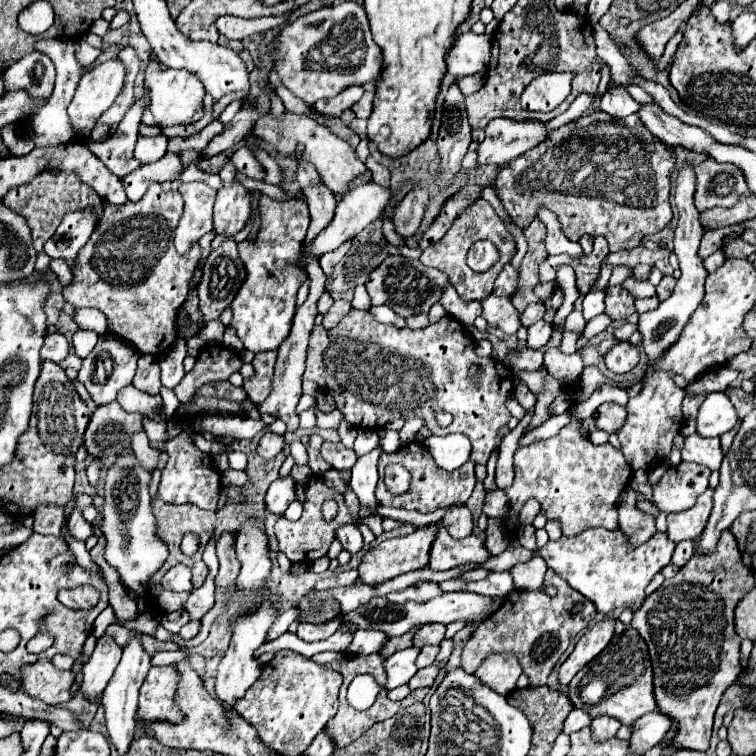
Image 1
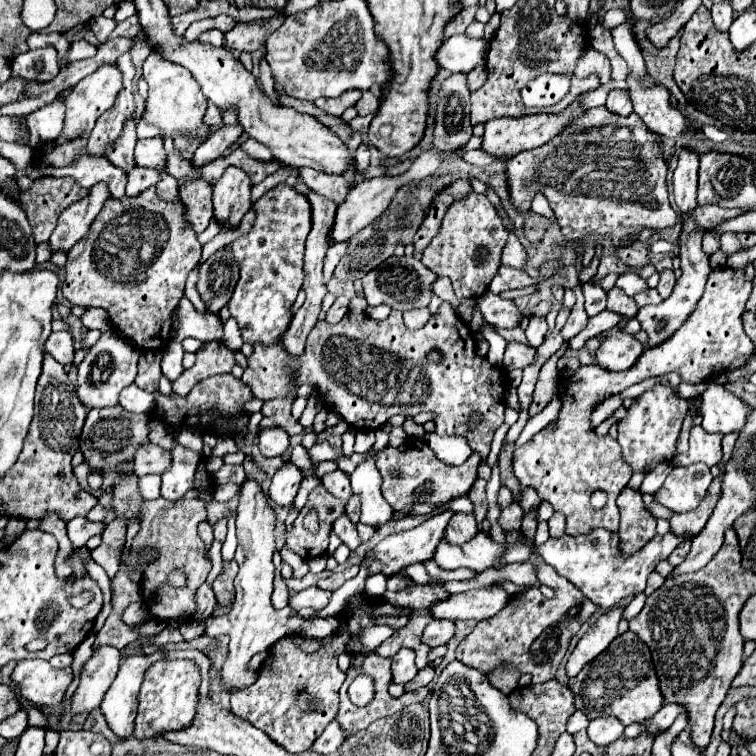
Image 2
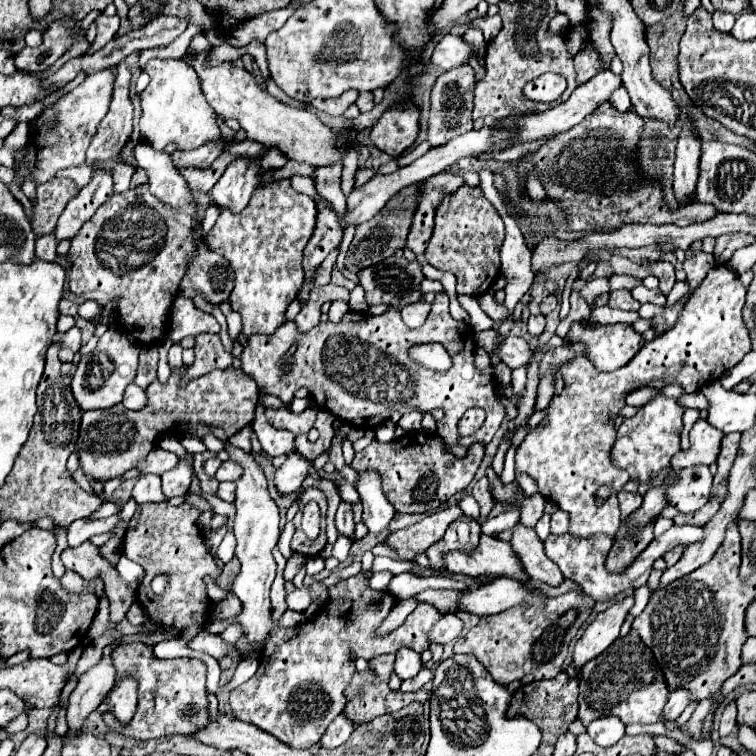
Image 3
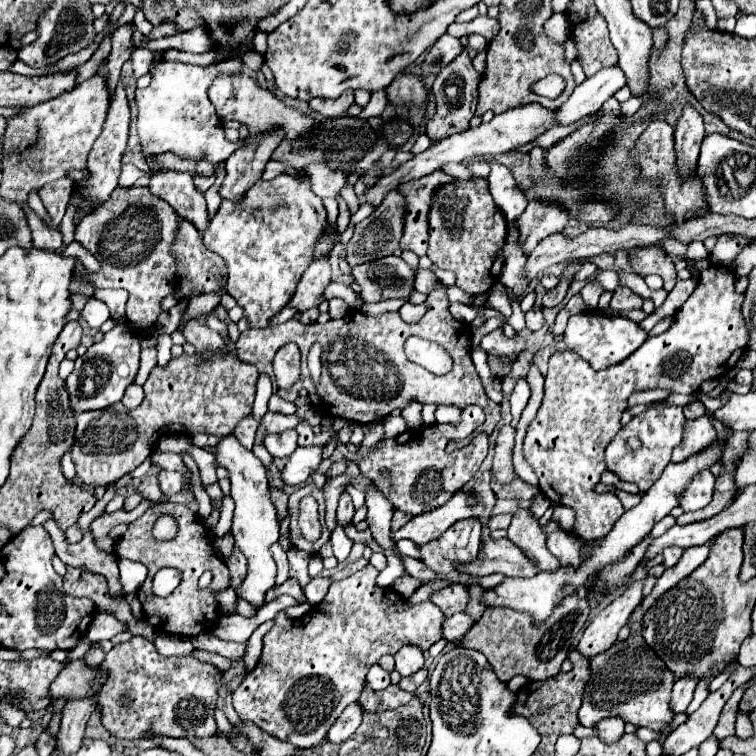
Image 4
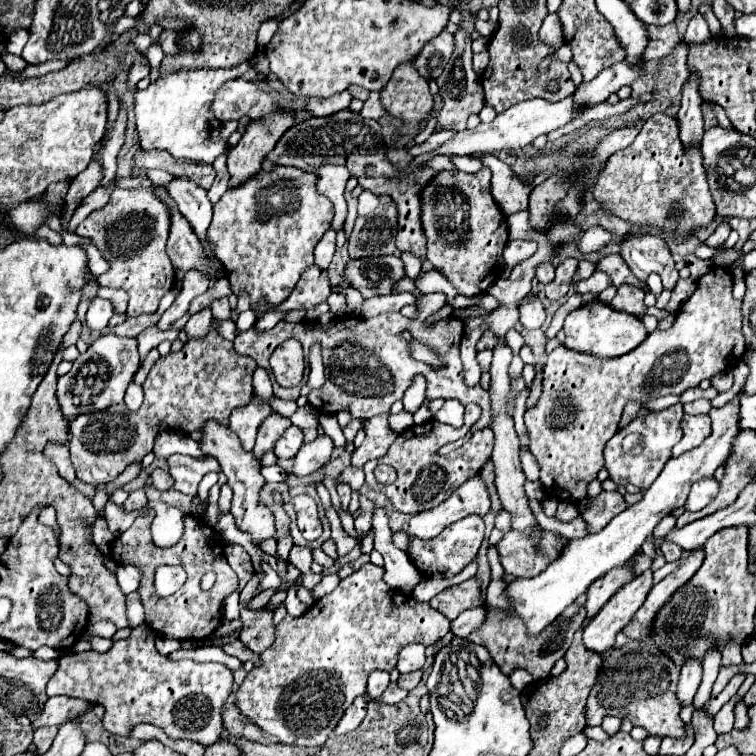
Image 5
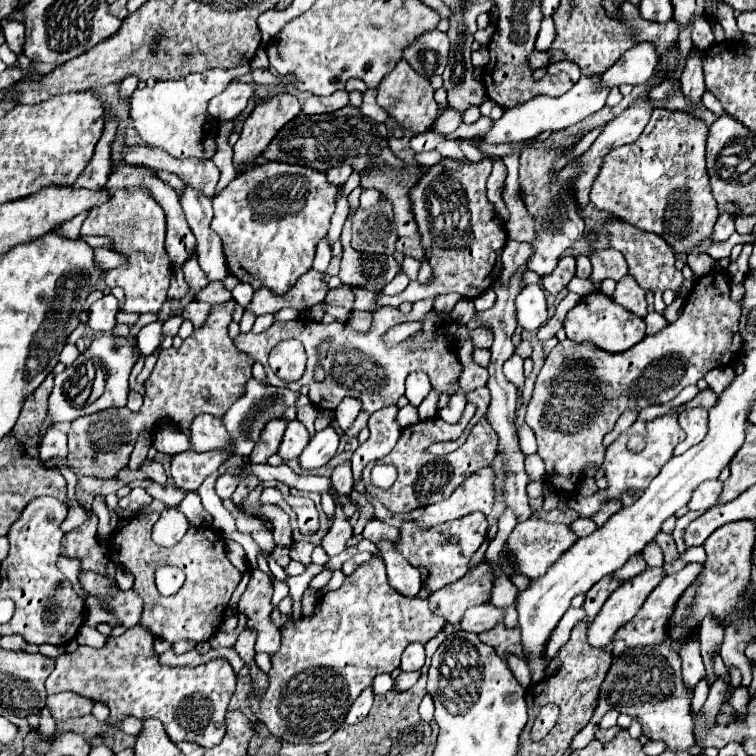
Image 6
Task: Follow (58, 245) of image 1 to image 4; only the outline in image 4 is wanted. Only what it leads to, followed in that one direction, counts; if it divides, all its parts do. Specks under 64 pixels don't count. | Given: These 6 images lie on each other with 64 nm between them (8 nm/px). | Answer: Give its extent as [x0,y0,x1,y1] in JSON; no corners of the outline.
[82,84,130,202]

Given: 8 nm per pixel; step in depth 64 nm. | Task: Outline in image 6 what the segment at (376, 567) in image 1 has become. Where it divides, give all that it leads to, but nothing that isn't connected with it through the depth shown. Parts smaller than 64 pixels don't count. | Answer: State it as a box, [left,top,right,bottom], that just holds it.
[416,466,496,528]

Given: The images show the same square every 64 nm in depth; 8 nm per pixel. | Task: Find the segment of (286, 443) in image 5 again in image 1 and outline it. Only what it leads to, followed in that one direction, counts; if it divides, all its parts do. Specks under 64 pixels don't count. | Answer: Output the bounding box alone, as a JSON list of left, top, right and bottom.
[258,432,284,458]

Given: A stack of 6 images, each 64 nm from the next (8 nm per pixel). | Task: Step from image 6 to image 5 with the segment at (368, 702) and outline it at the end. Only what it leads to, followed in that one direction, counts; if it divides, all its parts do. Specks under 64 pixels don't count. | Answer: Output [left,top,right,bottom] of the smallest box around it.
[334,694,368,734]

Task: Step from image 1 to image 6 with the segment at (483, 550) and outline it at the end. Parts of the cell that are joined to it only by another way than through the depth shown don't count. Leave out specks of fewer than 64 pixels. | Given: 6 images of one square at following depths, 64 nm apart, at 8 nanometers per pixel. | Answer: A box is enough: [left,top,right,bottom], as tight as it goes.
[508,520,578,578]

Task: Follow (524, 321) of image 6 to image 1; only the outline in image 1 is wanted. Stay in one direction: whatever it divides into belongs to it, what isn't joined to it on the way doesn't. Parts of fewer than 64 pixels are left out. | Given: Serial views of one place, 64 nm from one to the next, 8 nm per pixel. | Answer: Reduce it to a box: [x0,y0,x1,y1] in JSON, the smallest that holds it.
[526,320,552,348]

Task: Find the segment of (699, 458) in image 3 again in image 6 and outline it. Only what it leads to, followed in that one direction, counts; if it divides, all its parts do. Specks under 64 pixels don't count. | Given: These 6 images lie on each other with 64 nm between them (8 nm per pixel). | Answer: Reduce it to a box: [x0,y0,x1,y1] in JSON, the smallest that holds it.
[680,408,708,452]

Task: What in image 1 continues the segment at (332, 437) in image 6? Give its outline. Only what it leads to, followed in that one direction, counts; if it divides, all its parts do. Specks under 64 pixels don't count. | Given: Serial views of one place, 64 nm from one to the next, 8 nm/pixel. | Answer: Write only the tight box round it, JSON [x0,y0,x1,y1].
[266,474,296,514]

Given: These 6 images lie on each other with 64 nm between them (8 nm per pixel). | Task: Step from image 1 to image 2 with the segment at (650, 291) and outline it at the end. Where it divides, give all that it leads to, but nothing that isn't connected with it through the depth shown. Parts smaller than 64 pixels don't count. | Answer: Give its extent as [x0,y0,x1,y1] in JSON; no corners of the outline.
[616,272,648,296]

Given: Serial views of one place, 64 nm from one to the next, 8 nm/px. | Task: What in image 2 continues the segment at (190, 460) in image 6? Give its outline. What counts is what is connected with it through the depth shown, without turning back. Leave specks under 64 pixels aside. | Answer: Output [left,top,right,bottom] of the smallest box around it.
[134,444,172,476]

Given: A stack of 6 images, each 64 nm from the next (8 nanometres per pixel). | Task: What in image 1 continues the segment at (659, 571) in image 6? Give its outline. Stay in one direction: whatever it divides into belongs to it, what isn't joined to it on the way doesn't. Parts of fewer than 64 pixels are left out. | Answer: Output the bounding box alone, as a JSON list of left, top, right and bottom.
[558,616,616,684]

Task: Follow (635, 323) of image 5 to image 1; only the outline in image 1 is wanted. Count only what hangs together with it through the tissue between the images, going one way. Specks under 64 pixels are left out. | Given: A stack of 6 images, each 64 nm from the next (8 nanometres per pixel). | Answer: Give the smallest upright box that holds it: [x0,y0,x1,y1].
[604,340,640,374]

